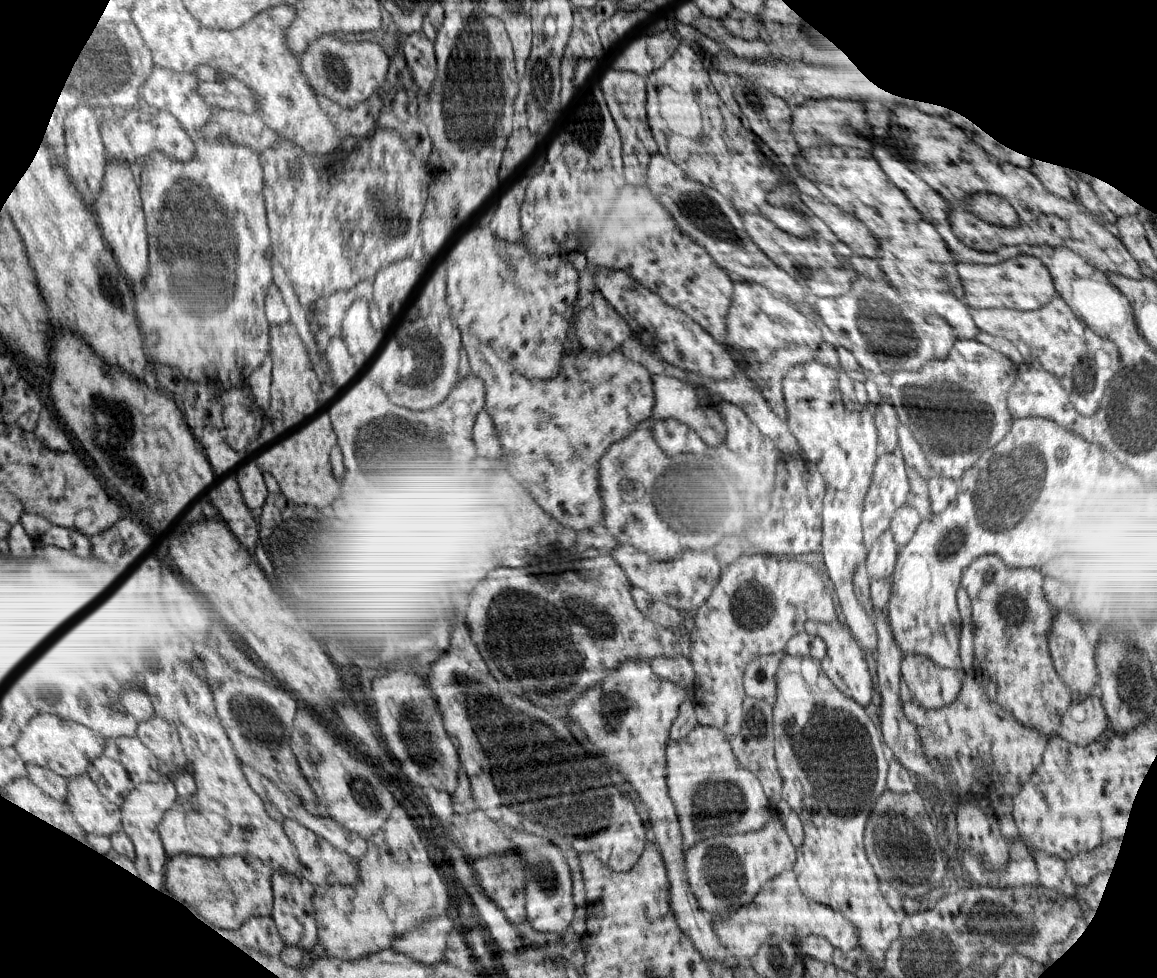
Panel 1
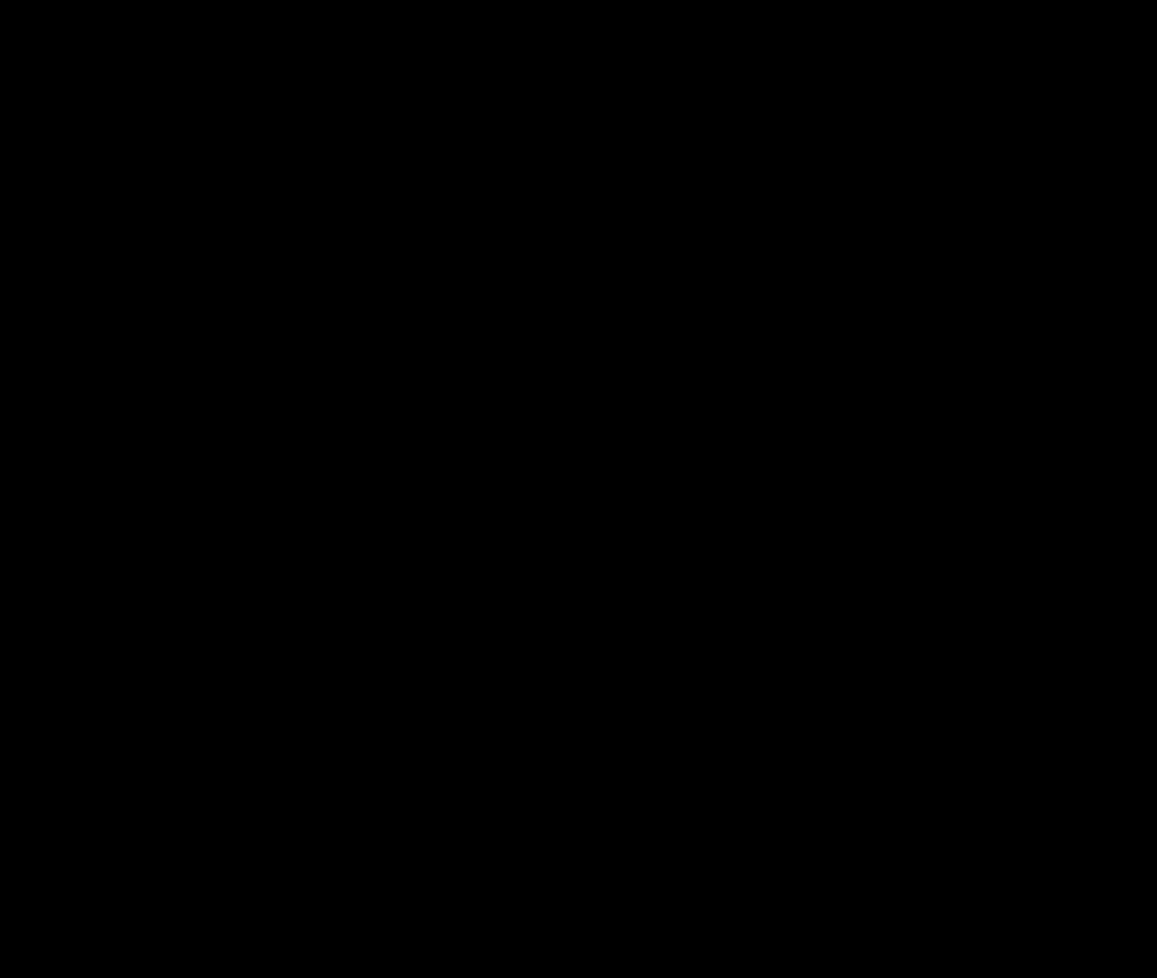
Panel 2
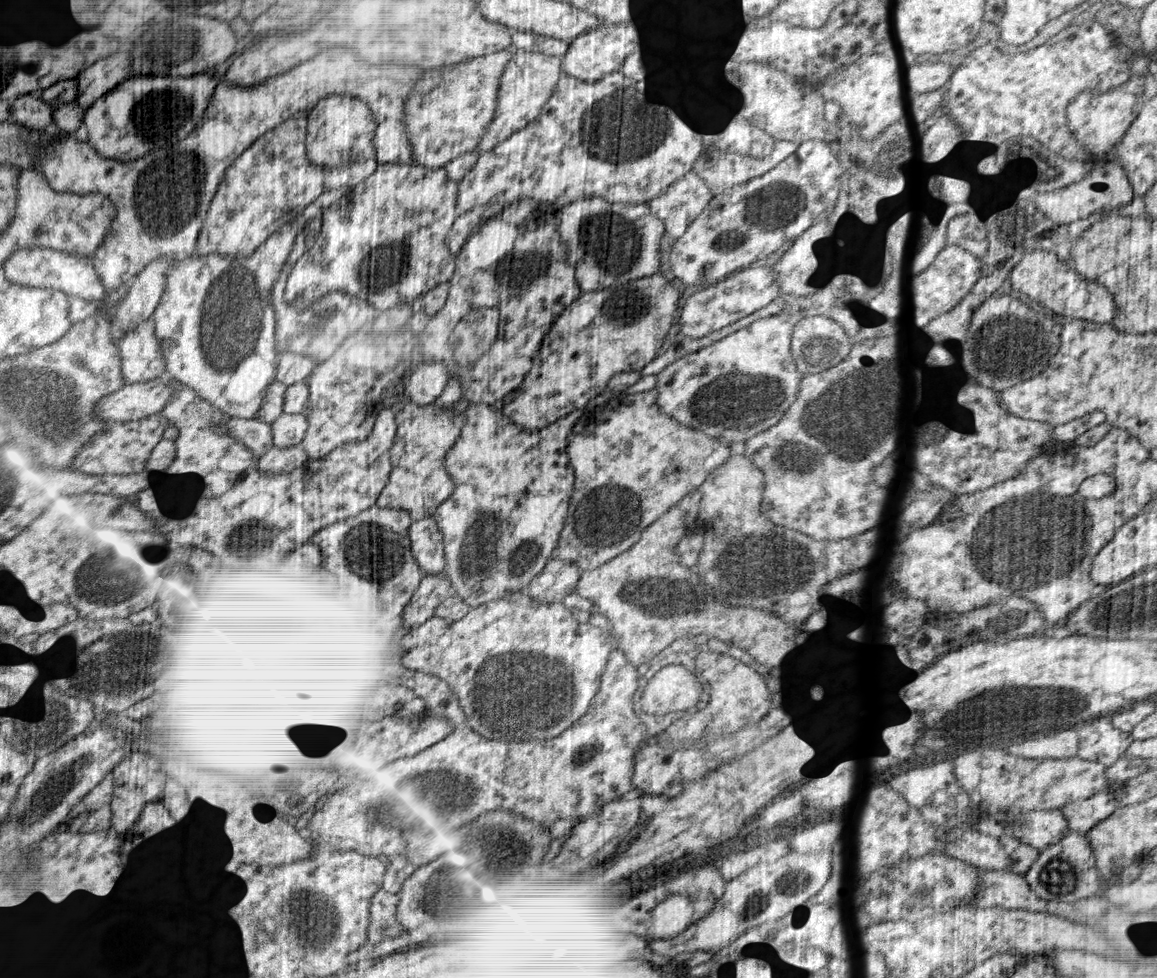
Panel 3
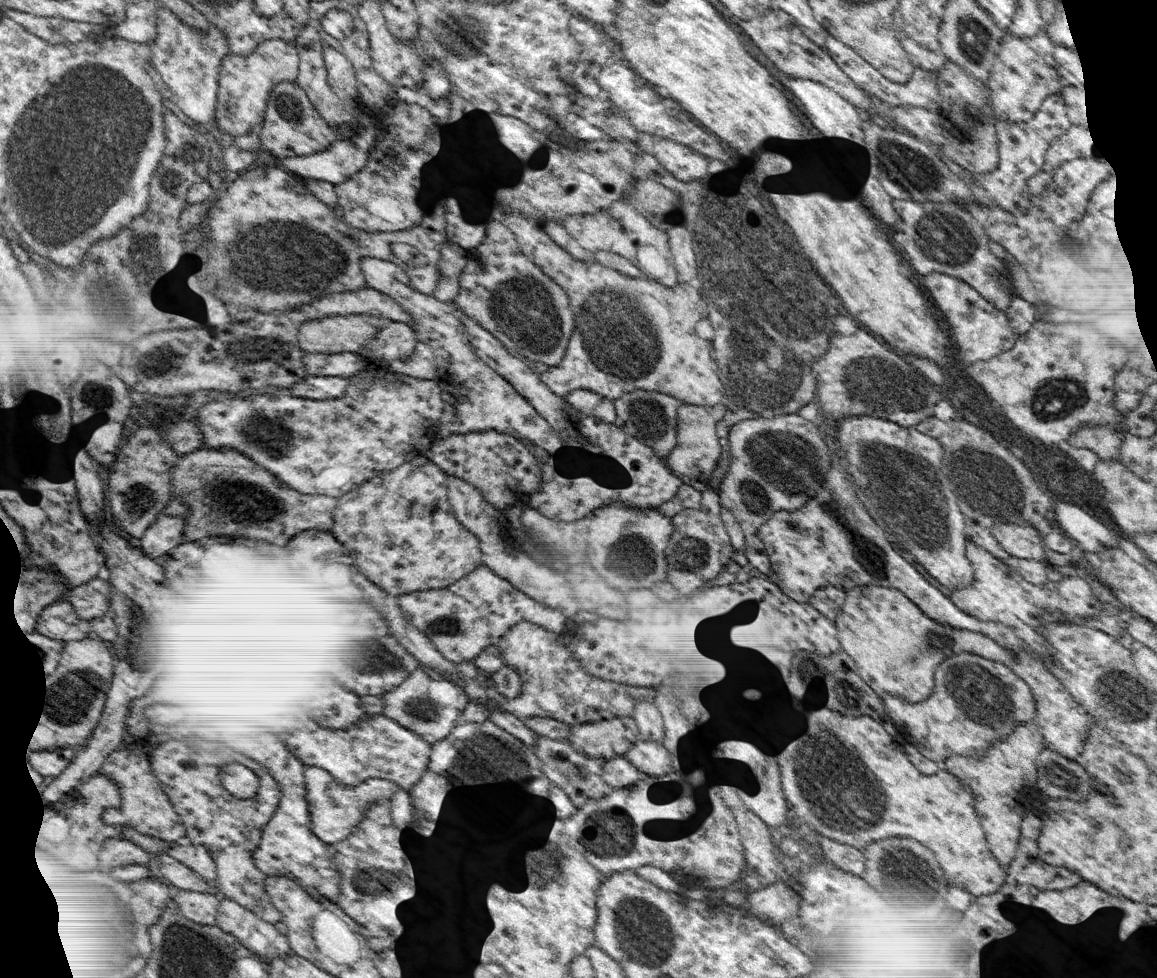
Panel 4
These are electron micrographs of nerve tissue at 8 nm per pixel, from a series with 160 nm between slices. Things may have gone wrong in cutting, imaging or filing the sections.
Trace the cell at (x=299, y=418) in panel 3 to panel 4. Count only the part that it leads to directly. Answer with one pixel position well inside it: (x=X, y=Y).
(x=649, y=756)

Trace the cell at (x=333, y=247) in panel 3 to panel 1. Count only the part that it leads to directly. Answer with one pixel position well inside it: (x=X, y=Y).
(x=883, y=328)

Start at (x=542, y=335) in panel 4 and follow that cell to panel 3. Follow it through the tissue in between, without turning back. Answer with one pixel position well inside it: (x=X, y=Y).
(x=817, y=460)

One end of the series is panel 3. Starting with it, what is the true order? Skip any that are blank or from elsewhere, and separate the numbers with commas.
3, 1, 4

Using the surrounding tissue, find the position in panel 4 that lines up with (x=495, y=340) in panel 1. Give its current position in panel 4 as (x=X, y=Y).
(x=505, y=378)

